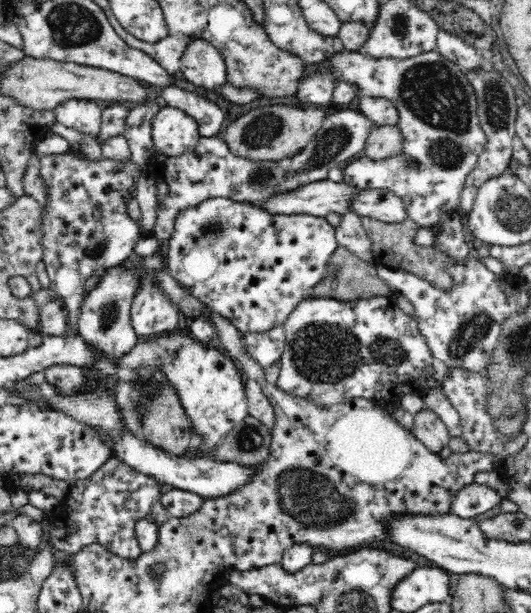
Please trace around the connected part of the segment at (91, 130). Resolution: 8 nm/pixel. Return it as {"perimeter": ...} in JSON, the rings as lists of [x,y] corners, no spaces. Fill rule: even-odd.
{"perimeter":[[[70,99],[61,102],[53,111],[58,123],[78,132],[97,136],[101,130],[104,105],[86,99]]]}

